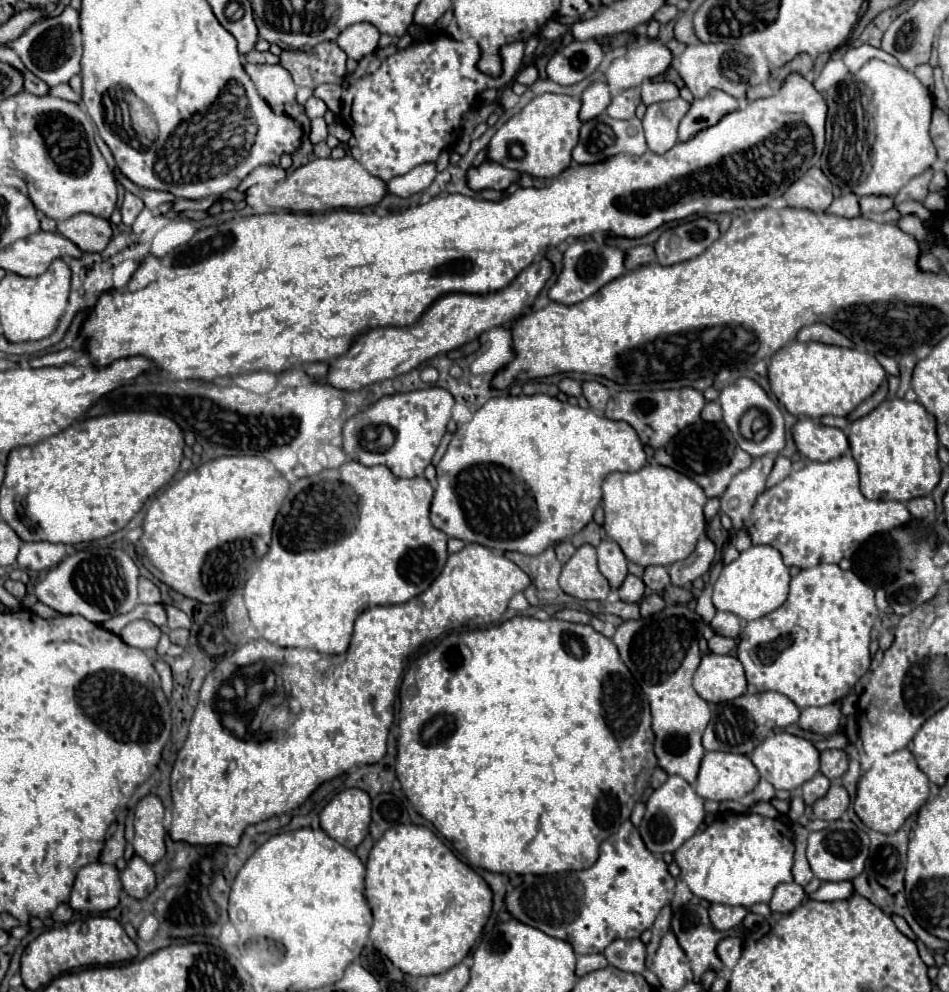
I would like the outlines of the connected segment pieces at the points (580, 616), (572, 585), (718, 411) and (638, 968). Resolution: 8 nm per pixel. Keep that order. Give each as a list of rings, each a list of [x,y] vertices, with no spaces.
[[[562,609],[556,613],[558,619],[566,619],[566,621],[572,621],[572,623],[590,623],[592,615],[586,613],[586,611],[576,611],[576,609]]]
[[[582,545],[570,557],[560,575],[560,587],[564,593],[576,599],[604,601],[608,597],[612,587],[608,579],[598,571],[596,549],[592,545]]]
[[[708,401],[702,411],[704,421],[720,421],[722,419],[722,407],[718,401]]]
[[[616,939],[612,941],[604,951],[608,963],[616,969],[630,971],[630,973],[642,973],[644,971],[644,957],[646,957],[646,945],[640,939]]]

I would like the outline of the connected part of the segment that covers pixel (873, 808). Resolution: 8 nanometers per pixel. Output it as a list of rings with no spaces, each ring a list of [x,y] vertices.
[[[900,749],[884,759],[876,761],[858,781],[858,795],[854,801],[854,811],[862,819],[862,823],[880,833],[898,831],[904,821],[916,813],[930,795],[930,781],[918,769],[914,755],[910,749]]]

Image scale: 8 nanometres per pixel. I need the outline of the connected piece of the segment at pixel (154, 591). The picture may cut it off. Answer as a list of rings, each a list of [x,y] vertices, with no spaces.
[[[140,579],[140,603],[160,603],[160,589],[150,579]]]

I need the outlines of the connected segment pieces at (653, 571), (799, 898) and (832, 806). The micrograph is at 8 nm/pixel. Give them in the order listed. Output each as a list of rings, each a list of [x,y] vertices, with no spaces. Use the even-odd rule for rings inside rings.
[[[646,567],[644,573],[644,585],[656,593],[662,593],[670,585],[670,575],[666,567]]]
[[[780,883],[774,891],[774,897],[770,901],[770,909],[776,913],[790,913],[792,909],[796,909],[802,901],[806,899],[804,887],[800,887],[798,883]]]
[[[832,785],[830,791],[824,795],[824,799],[818,799],[814,803],[812,811],[818,819],[836,821],[844,815],[844,811],[848,809],[848,803],[850,803],[850,797],[848,797],[846,789],[838,787],[838,785]]]

